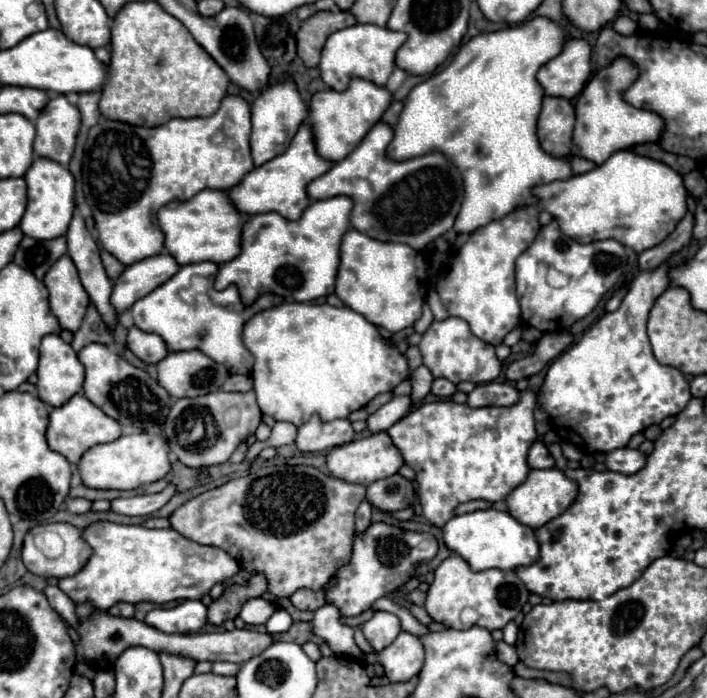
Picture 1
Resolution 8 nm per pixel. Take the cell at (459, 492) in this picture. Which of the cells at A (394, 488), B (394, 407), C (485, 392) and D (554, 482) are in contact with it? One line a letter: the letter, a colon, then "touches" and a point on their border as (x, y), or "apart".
A: touches (415, 490)
B: touches (397, 421)
C: touches (494, 405)
D: touches (517, 486)

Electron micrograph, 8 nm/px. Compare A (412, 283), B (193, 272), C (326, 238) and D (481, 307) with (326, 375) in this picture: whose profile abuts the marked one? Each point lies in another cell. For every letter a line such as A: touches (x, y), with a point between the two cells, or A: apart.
A: touches (361, 315)
B: touches (243, 328)
C: touches (298, 301)
D: apart

